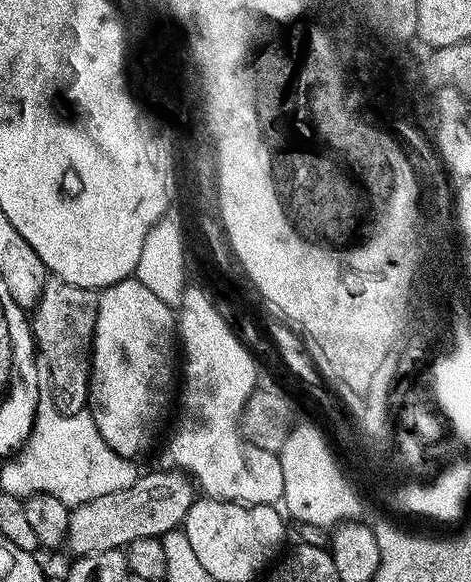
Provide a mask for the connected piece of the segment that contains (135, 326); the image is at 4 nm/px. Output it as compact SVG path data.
M128 277L117 281L113 285L102 288L98 292L95 300L95 340L91 342L91 377L90 377L90 393L88 395L89 414L94 418L94 424L97 425L98 432L105 439L114 452L119 456L125 456L130 459L137 458L151 443L151 439L155 433L157 423L162 419L167 411L169 399L173 397L172 391L175 385L173 381L173 357L177 355L177 315L173 310L172 304L161 301L161 297L157 297L157 293L153 293L150 289L145 289L145 285L141 285L141 281L134 277Z

